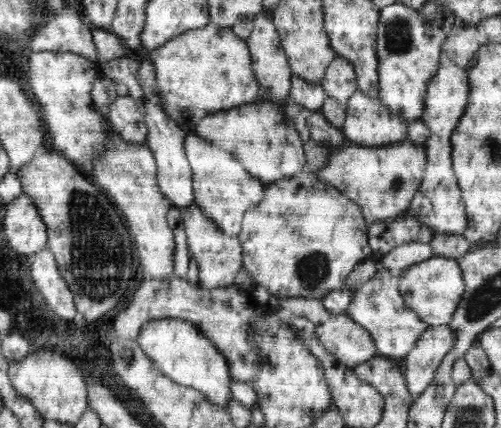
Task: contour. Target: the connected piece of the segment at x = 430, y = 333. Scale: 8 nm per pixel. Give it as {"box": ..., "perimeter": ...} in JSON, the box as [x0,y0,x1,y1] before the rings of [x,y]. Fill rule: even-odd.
{"box":[401,325,455,395],"perimeter":[[[449,325],[428,326],[410,353],[401,360],[407,388],[414,395],[420,395],[433,381],[443,357],[455,346],[455,331]]]}

